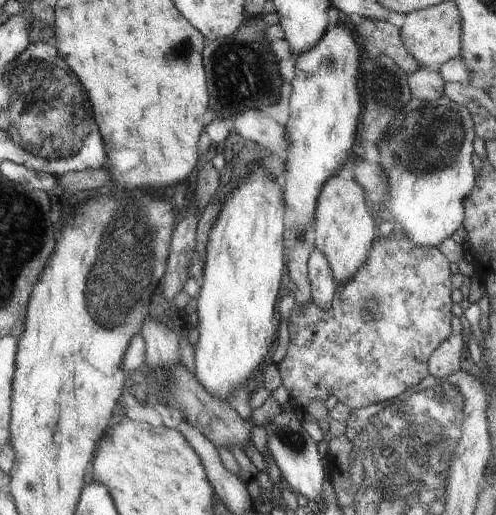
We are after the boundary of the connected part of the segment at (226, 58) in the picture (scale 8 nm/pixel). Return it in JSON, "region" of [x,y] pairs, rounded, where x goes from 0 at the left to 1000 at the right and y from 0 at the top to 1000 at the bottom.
{"region":[[[500,33],[474,56],[464,68],[429,76],[411,83],[405,95],[409,132],[415,144],[415,173],[419,179],[419,208],[427,212],[429,227],[444,231],[468,231],[472,223],[484,219],[484,212],[492,212],[492,181],[496,181],[496,212],[500,208],[544,208],[544,200],[552,200],[552,192],[565,188],[565,142],[560,142],[558,115],[550,109],[538,76],[532,72],[536,47],[526,37],[510,39],[516,33]]]}

